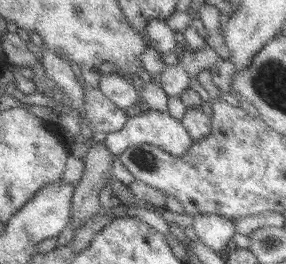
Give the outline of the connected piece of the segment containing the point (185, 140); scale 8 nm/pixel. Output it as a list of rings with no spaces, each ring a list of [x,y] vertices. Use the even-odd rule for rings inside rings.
[[[147,108],[133,117],[128,117],[122,128],[116,132],[106,134],[103,143],[113,155],[119,155],[125,147],[144,143],[154,145],[172,156],[186,156],[188,152],[191,152],[193,140],[180,121],[174,120],[168,112],[158,112]]]

